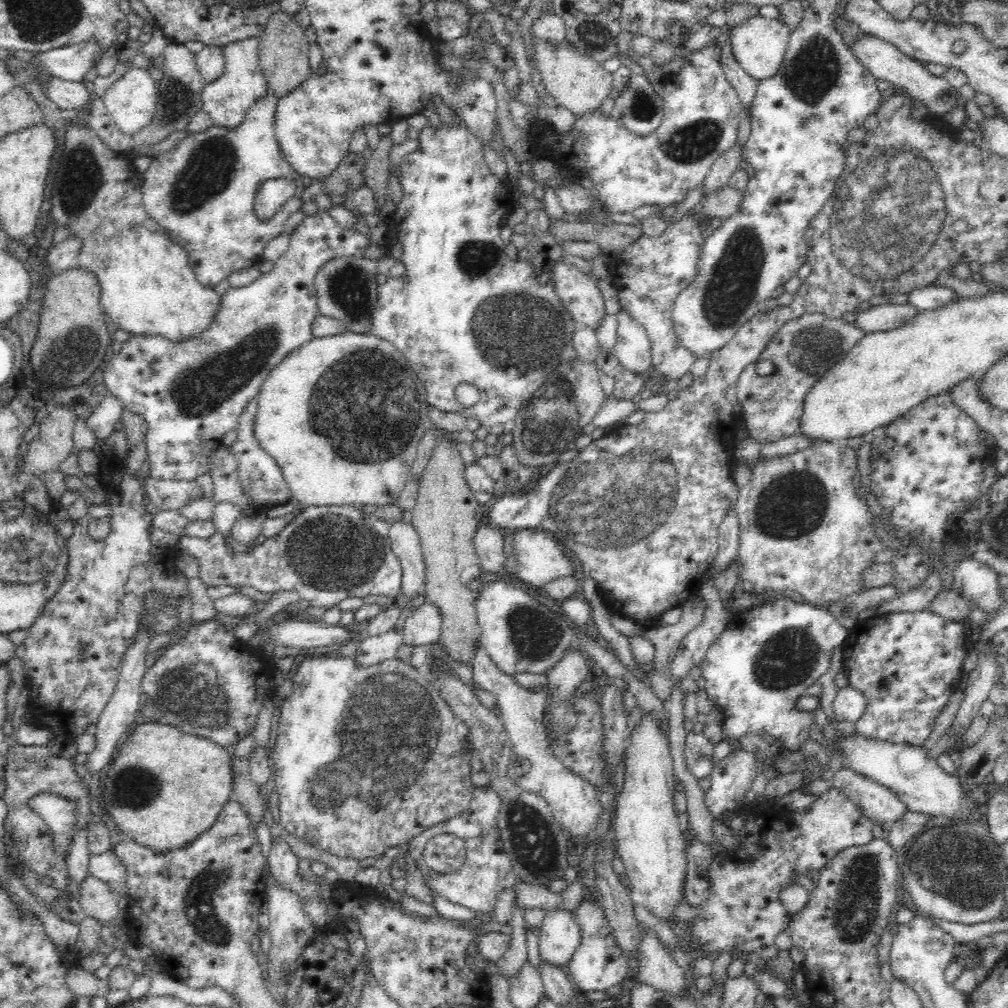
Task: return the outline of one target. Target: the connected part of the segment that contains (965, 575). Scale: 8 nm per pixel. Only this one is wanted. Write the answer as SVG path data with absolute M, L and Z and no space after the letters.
M971 558L958 562L952 570L953 583L986 614L1005 604L997 575L991 566Z

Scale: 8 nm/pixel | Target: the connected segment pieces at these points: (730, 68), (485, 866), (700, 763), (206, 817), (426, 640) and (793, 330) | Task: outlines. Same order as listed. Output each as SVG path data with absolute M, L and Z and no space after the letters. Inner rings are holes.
M726 42L724 50L721 50L721 64L725 78L736 89L742 108L747 109L750 116L751 102L755 99L759 82L738 65L729 42Z
M488 785L476 786L473 790L473 797L470 806L461 813L440 820L438 824L426 828L424 832L409 840L409 855L414 860L415 866L427 878L429 888L433 888L440 896L448 901L464 905L478 913L491 913L496 906L500 894L508 887L514 888L517 883L517 876L512 871L510 859L506 856L503 849L503 840L497 825L497 816L500 808L498 793ZM437 834L452 834L461 838L466 844L466 859L464 864L455 871L441 875L428 868L424 863L423 850L433 836Z
M690 730L686 734L684 746L686 763L690 772L697 779L709 776L713 767L712 747L714 745L708 743L708 739L702 733L694 733Z
M166 719L158 723L142 723L134 726L118 747L101 798L106 804L106 812L125 839L157 853L181 849L214 824L222 806L232 797L231 770L230 756L225 747L207 738L182 732L169 725Z
M430 602L422 604L406 618L402 633L404 642L412 647L436 642L441 636L442 615Z
M820 312L803 314L786 322L769 341L758 358L746 364L736 383L736 400L740 403L739 421L742 437L761 444L771 443L780 437L801 433L801 416L806 393L821 376L842 360L847 352L866 332L854 323L830 318ZM770 360L774 364L771 374L760 376L756 364Z

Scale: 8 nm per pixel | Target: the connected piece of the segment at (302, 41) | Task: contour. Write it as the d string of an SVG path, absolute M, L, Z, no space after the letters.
M286 12L271 14L269 22L258 37L259 66L270 91L278 97L286 96L313 73L309 64L309 42L305 29L294 15Z

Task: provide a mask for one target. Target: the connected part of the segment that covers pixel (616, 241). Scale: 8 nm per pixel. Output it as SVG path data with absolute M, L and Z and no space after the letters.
M593 220L592 222L554 221L549 228L552 238L559 243L566 240L584 240L594 242L600 248L600 254L612 256L624 250L625 246L638 240L643 234L639 224L606 224Z

